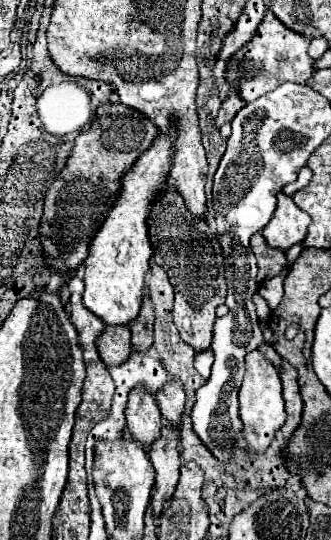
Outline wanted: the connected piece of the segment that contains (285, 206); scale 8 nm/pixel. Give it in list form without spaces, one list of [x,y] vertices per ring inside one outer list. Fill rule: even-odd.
[[[279,192],[275,215],[262,230],[262,235],[270,247],[287,251],[291,245],[303,243],[307,225],[309,225],[309,215],[301,211],[289,195]]]

